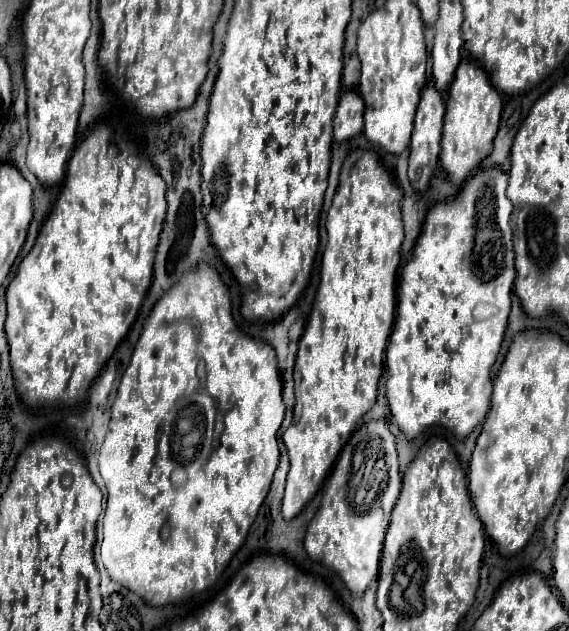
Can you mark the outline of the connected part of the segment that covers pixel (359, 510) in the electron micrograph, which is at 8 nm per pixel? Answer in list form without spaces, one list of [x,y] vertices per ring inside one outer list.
[[[372,419],[362,423],[342,449],[326,481],[320,509],[310,521],[304,539],[310,559],[334,569],[354,597],[362,597],[368,585],[378,579],[384,535],[400,489],[396,439],[386,421]]]

